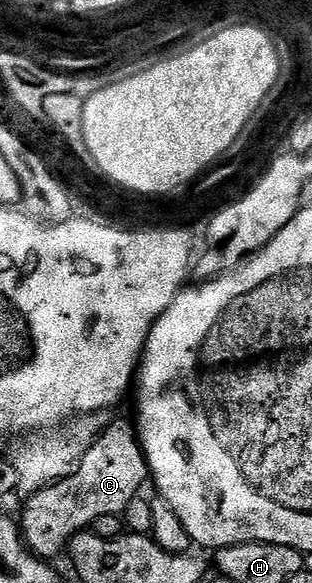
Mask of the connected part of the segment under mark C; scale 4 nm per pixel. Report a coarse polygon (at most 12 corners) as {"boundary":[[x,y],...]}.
{"boundary":[[112,421],[26,500],[23,542],[63,547],[123,515],[149,479],[134,426]]}

